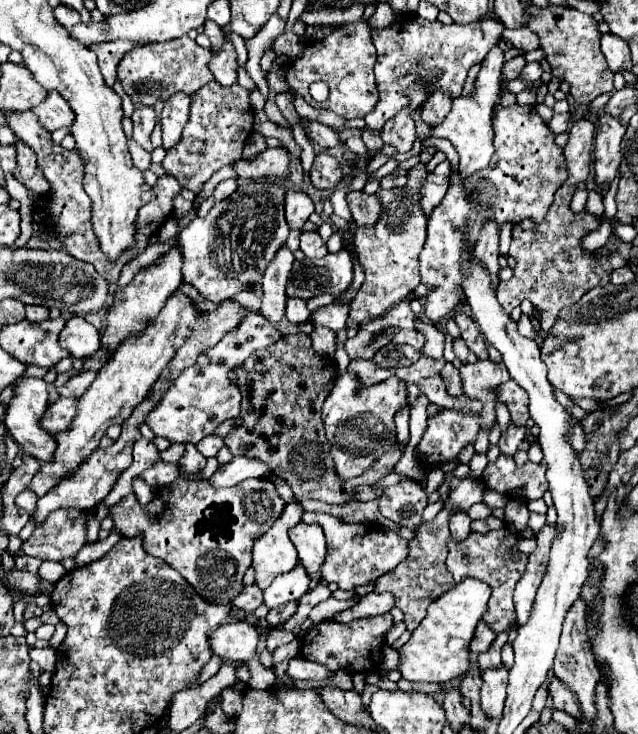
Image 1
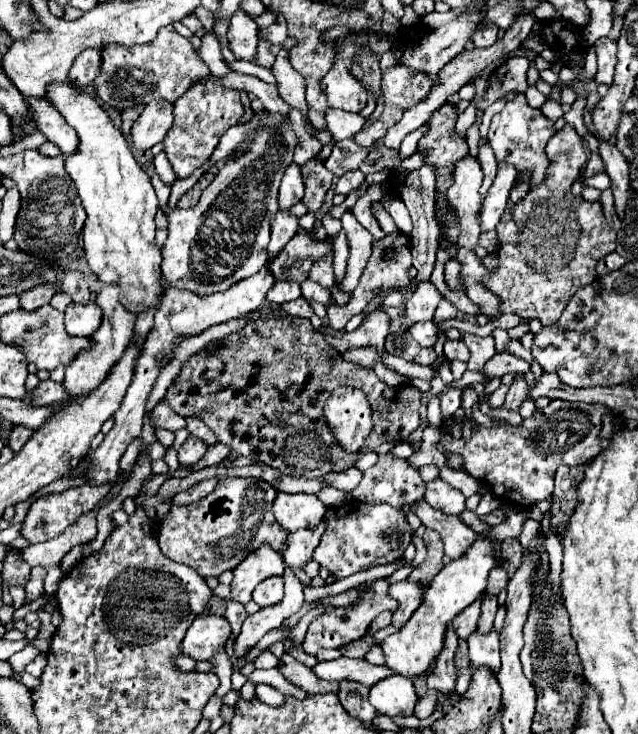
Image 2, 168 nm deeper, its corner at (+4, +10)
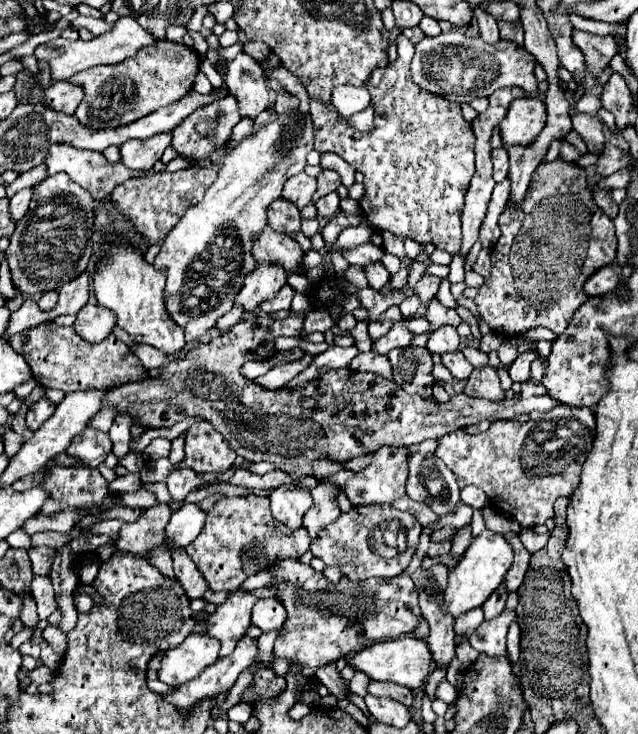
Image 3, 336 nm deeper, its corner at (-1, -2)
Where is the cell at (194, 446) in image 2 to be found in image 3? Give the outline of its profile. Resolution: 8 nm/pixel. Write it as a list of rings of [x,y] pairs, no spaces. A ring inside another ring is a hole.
[[[190,468],[181,470],[181,472],[171,472],[165,482],[169,488],[169,494],[171,494],[171,500],[167,502],[167,506],[171,508],[171,512],[177,512],[183,506],[187,494],[191,490],[195,490],[201,482],[216,480],[220,475],[220,473],[197,474]]]

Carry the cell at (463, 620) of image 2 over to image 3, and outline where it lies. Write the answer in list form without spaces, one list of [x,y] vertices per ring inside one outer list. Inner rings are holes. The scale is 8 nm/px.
[[[473,608],[473,612],[465,612],[465,614],[461,614],[461,616],[455,618],[455,632],[471,636],[477,630],[477,626],[481,624],[483,618],[485,616],[483,616],[481,608]]]

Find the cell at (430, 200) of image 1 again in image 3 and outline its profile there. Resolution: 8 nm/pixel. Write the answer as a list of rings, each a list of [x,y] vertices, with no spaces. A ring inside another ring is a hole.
[[[411,296],[411,298],[407,298],[407,300],[405,300],[405,302],[399,306],[399,310],[401,310],[403,318],[415,316],[415,314],[421,310],[421,302],[417,300],[417,296]]]

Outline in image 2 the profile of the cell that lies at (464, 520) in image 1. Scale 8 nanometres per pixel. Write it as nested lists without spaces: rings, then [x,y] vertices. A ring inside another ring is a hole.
[[[440,478],[426,484],[424,500],[432,508],[436,508],[436,510],[440,510],[440,512],[444,512],[448,516],[460,516],[466,510],[466,498],[464,498],[464,494],[458,492],[458,490],[454,490],[448,482],[444,482]]]

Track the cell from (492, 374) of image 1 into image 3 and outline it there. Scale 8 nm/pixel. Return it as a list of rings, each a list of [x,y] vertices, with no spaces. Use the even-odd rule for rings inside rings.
[[[527,350],[523,352],[511,366],[509,370],[509,376],[513,382],[525,382],[531,378],[531,362],[537,358],[537,352],[535,350]]]

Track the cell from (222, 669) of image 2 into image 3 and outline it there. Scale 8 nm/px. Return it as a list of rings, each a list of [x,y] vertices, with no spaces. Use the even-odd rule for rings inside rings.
[[[235,592],[221,606],[217,606],[215,614],[207,618],[207,634],[221,642],[219,656],[229,656],[235,650],[239,638],[246,635],[251,624],[251,608],[255,602],[257,598],[253,594]]]

